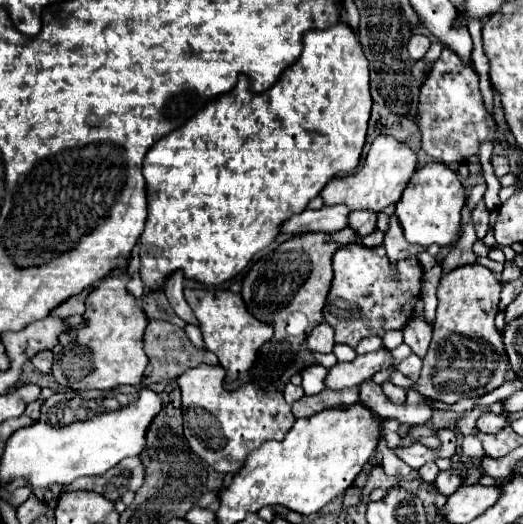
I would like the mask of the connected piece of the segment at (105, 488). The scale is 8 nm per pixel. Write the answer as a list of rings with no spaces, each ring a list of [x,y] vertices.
[[[133,456],[133,458],[125,458],[123,462],[119,462],[119,466],[111,468],[105,474],[99,474],[95,478],[77,478],[71,484],[53,484],[49,488],[49,492],[53,496],[61,496],[63,492],[85,490],[85,492],[97,492],[115,502],[127,490],[137,492],[143,484],[143,478],[145,478],[143,460],[139,456]]]

